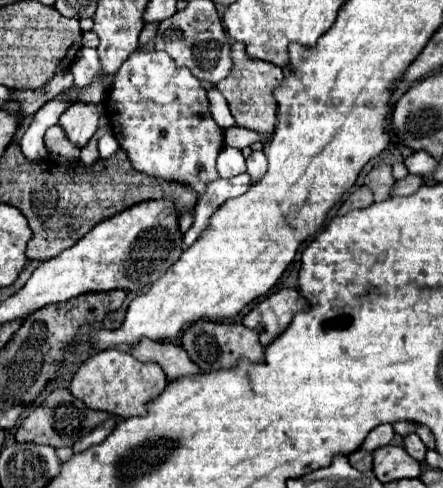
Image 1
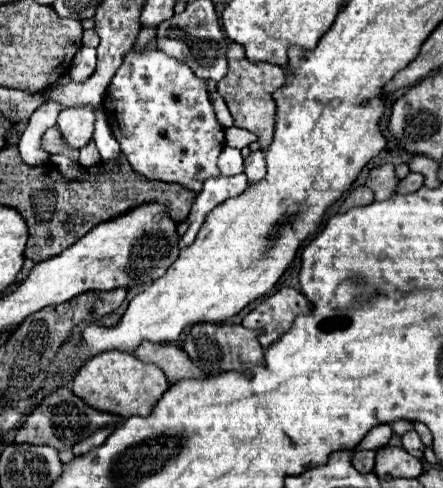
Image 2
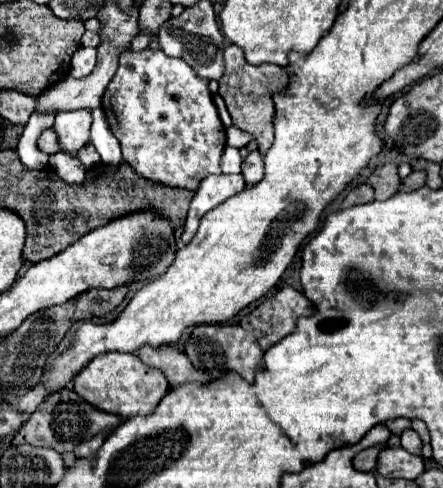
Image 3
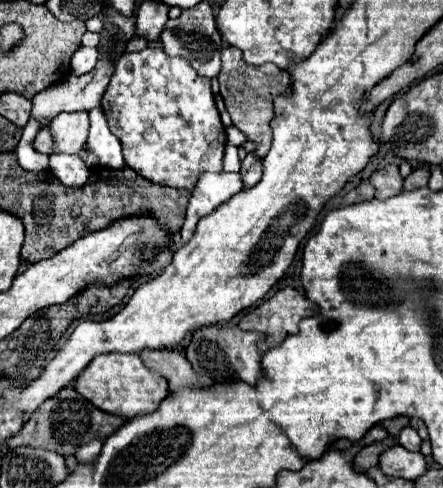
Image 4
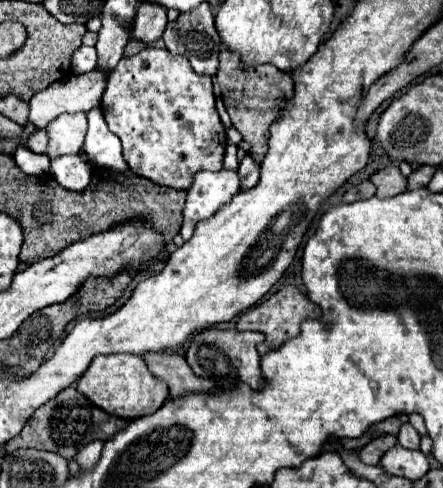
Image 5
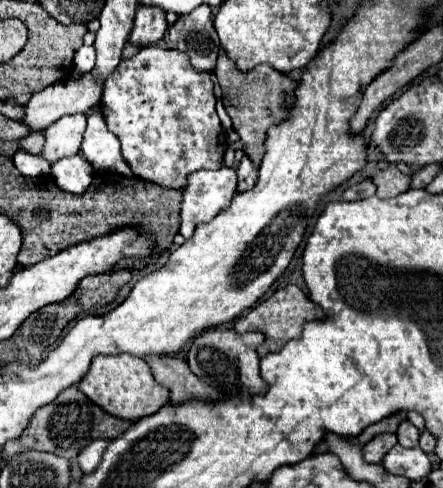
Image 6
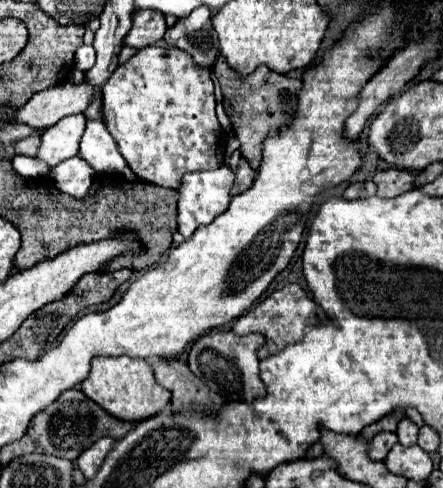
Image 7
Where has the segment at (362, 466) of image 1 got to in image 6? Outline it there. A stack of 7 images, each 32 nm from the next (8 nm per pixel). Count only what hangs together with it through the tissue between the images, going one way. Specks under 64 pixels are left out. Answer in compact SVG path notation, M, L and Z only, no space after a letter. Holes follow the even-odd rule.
M378 434L378 436L374 436L374 438L362 448L362 456L364 456L364 460L370 462L370 464L380 464L382 458L384 458L384 454L386 454L396 442L398 442L398 440L396 440L394 434Z

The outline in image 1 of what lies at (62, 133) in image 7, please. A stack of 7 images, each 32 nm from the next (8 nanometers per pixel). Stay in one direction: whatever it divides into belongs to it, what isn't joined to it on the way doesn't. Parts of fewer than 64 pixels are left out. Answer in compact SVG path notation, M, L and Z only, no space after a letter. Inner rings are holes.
M76 102L72 104L72 108L68 108L62 116L60 116L60 126L64 128L66 136L78 146L86 146L88 140L94 136L94 132L98 130L98 118L104 114L104 106L102 104L84 104L84 102Z

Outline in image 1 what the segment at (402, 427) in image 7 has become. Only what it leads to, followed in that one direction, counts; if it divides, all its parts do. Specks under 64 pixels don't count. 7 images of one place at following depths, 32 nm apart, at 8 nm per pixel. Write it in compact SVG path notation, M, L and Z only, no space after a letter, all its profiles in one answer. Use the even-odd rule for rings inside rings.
M418 434L406 436L406 438L404 438L404 448L406 448L406 452L408 452L414 460L418 460L418 462L422 462L424 456L426 456L426 446L424 446L422 440L418 438Z

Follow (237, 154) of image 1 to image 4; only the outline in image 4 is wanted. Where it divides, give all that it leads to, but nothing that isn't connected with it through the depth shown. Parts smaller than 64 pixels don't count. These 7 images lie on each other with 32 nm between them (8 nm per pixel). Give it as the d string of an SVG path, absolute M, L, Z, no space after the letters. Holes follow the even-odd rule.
M226 146L222 164L224 164L224 172L240 172L240 158L236 146Z

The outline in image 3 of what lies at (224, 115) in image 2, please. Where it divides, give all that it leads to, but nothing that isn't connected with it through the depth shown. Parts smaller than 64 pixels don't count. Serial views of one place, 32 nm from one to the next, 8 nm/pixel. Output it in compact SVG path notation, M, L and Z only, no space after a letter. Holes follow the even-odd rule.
M214 94L214 104L216 104L218 116L220 116L220 122L224 124L224 128L230 128L230 126L232 126L232 118L230 118L230 114L228 114L226 106L224 106L224 100L222 100L218 94Z

